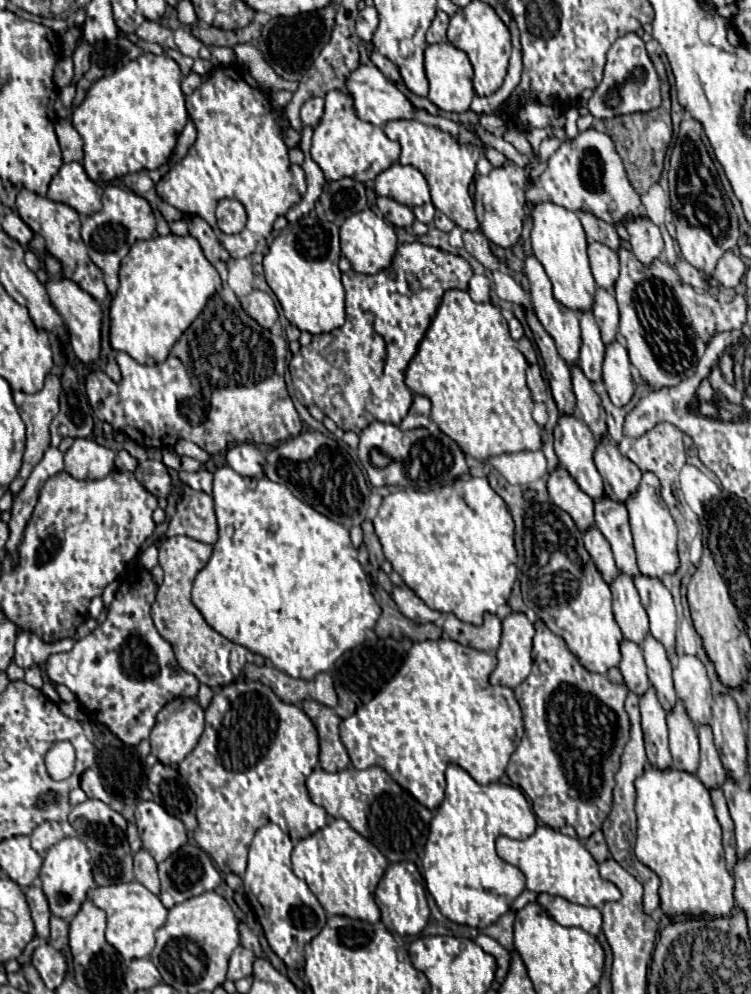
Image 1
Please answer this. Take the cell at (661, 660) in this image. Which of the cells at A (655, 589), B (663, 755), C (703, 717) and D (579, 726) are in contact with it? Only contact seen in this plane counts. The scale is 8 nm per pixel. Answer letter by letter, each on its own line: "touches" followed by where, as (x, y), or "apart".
A: touches (662, 644)
B: touches (657, 697)
C: touches (673, 684)
D: apart

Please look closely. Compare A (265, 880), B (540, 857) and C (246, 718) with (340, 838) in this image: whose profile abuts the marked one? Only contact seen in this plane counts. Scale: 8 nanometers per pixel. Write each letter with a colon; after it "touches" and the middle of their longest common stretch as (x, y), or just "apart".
A: touches (310, 891)
B: apart
C: touches (309, 835)

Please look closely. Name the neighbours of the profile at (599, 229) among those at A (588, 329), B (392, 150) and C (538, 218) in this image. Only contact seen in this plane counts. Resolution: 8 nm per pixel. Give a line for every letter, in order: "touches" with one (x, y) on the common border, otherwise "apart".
A: apart
B: apart
C: touches (581, 224)

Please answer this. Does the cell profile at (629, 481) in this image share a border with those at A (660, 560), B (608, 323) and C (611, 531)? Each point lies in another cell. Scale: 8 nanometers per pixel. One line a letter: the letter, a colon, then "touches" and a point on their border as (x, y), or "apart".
A: touches (635, 489)
B: apart
C: touches (613, 499)

